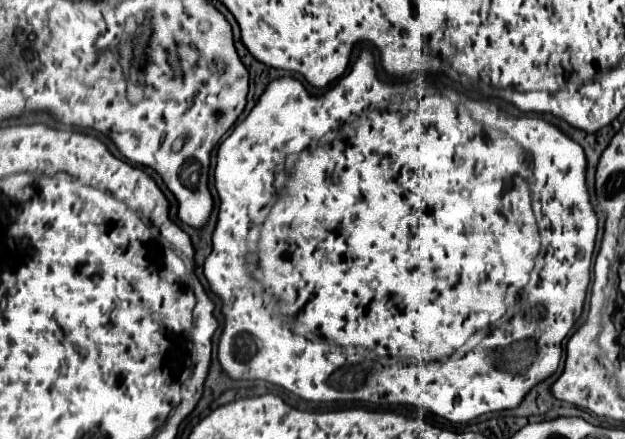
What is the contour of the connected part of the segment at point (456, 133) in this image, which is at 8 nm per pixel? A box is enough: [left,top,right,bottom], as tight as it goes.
[204,49,598,423]

